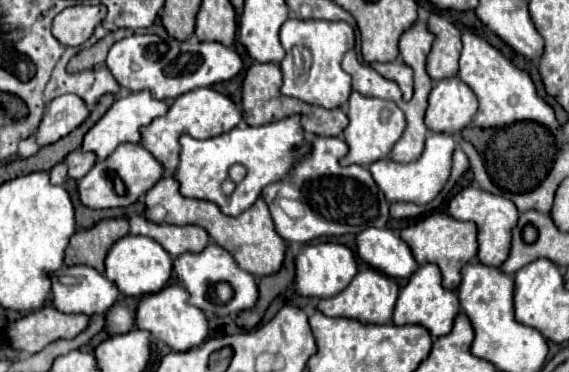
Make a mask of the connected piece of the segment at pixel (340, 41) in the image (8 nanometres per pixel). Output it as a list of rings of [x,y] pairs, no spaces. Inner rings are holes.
[[[287,19],[281,27],[281,45],[285,47],[285,59],[281,61],[283,71],[283,87],[281,93],[287,97],[295,97],[299,101],[319,105],[325,109],[341,107],[347,103],[351,93],[351,77],[341,69],[341,57],[345,51],[353,49],[355,33],[353,27],[345,21],[315,21],[315,19]],[[302,55],[310,55],[310,71],[307,60]],[[298,62],[299,70],[296,70]]]

